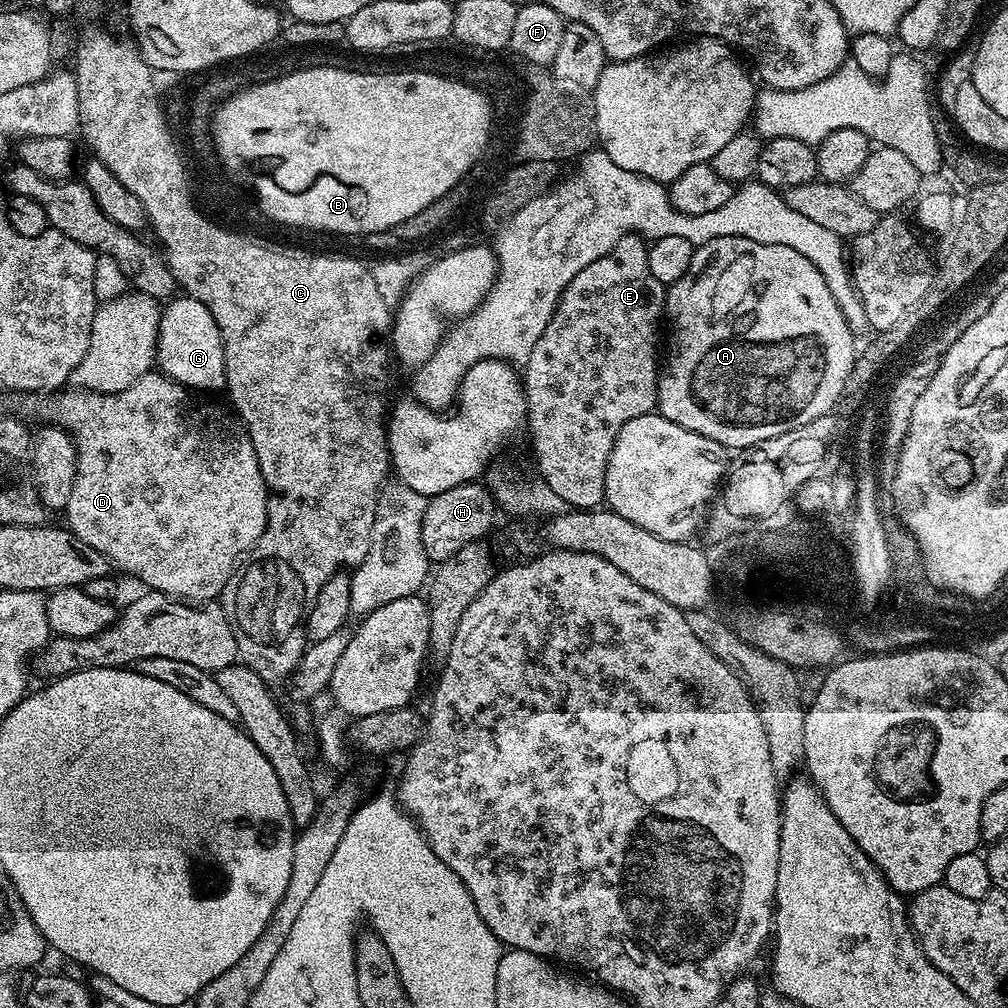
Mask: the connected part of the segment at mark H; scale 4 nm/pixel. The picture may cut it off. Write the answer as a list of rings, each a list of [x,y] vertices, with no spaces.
[[[480,482],[459,484],[429,499],[426,514],[422,514],[422,546],[426,550],[426,558],[433,565],[439,566],[454,558],[462,546],[483,541],[484,535],[491,530],[498,505],[491,491],[482,485]]]

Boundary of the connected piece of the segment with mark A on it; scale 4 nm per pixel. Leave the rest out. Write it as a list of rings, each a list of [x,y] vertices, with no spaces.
[[[741,236],[714,238],[705,244],[695,245],[690,258],[690,270],[678,278],[678,282],[667,285],[664,315],[667,331],[668,328],[672,331],[672,337],[668,340],[668,357],[665,360],[663,357],[660,368],[656,408],[660,415],[670,418],[670,422],[678,422],[678,426],[686,426],[686,430],[694,430],[694,434],[702,434],[723,444],[728,450],[747,450],[763,445],[766,438],[798,430],[798,426],[806,426],[820,416],[829,415],[833,411],[832,407],[841,403],[844,387],[852,376],[852,367],[858,355],[857,337],[853,336],[838,302],[834,302],[834,294],[830,286],[826,286],[826,278],[822,278],[814,262],[807,260],[806,254],[798,254],[798,250],[790,250],[790,246],[770,246],[766,242],[753,242],[751,238]]]

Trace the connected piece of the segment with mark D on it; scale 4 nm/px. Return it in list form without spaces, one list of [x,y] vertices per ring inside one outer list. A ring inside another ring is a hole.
[[[159,370],[142,374],[134,386],[126,386],[126,390],[118,390],[114,394],[103,396],[100,392],[83,390],[57,390],[39,397],[36,404],[36,416],[48,426],[65,428],[76,447],[76,477],[70,490],[70,502],[66,509],[67,527],[86,546],[94,546],[98,554],[108,560],[113,569],[121,568],[128,576],[144,583],[145,589],[160,592],[174,600],[185,602],[212,602],[223,592],[226,582],[236,571],[236,565],[247,556],[264,532],[268,521],[268,487],[262,478],[262,470],[258,470],[258,454],[254,454],[254,442],[250,442],[248,431],[227,407],[219,408],[216,404],[203,404],[195,400],[193,393],[178,382],[170,379]]]

